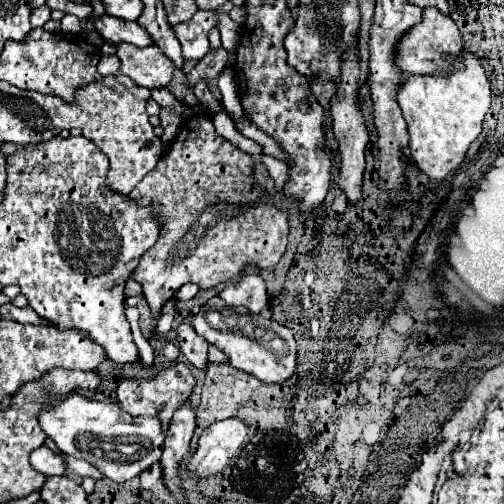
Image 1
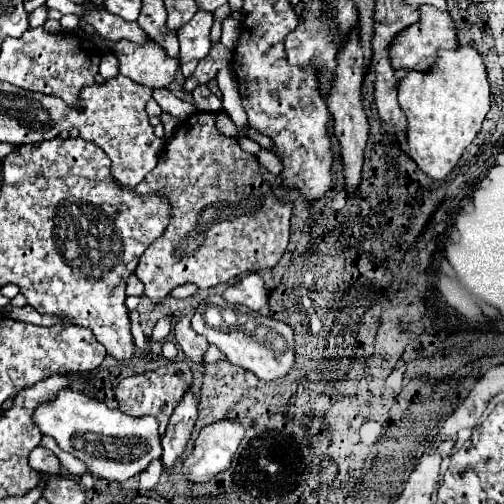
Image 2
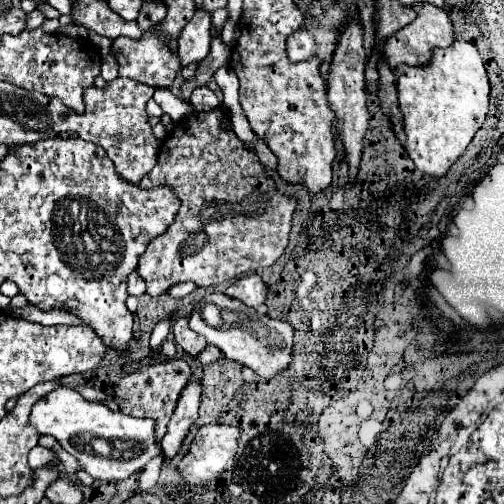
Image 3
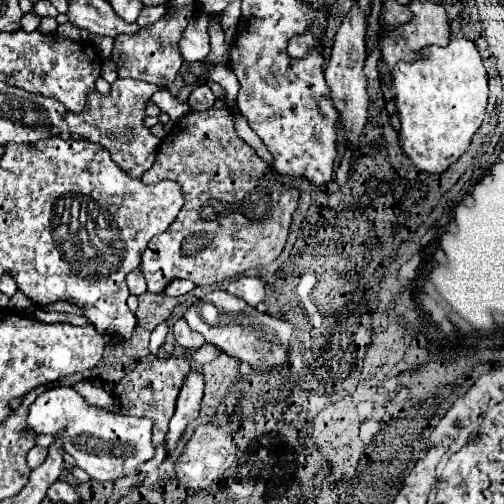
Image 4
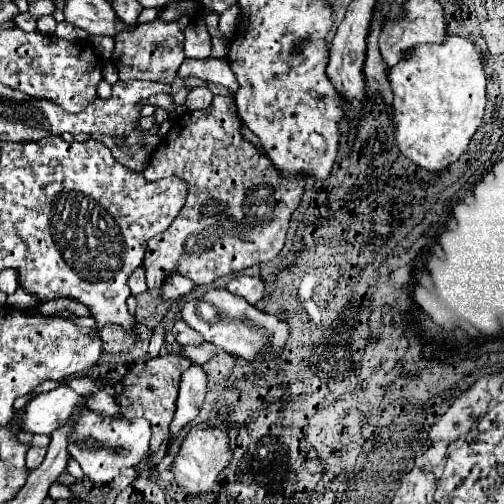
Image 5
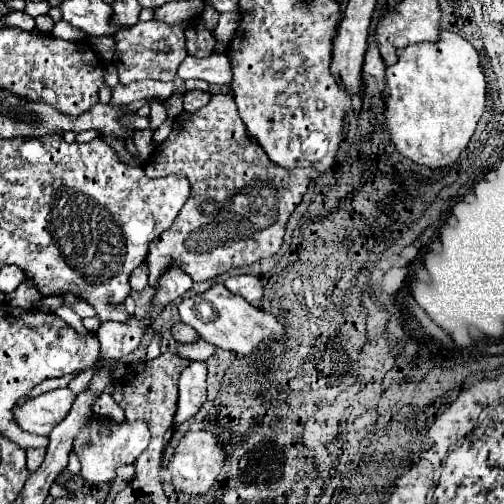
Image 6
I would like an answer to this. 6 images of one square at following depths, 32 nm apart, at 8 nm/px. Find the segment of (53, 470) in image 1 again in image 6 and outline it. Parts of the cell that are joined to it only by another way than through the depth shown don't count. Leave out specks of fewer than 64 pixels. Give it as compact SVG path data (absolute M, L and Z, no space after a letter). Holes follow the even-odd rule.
M30 448L26 450L26 454L28 454L28 470L36 472L36 468L40 468L40 464L44 462L46 448Z

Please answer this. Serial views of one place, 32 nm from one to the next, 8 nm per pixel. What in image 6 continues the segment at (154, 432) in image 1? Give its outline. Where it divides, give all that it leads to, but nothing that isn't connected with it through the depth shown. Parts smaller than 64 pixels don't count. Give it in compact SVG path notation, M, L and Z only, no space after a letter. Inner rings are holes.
M58 388L36 398L28 398L24 404L14 406L12 414L22 430L48 436L66 418L74 398L72 390ZM126 422L126 424L114 424L114 432L108 436L108 438L100 438L98 434L100 430L100 424L96 428L88 428L88 424L80 430L78 438L74 440L74 452L78 454L80 458L80 464L82 464L82 478L88 482L88 484L104 484L104 482L112 482L114 476L116 476L116 468L120 466L126 466L126 464L134 464L136 458L140 456L140 452L146 450L148 446L148 440L150 440L150 430L144 422Z

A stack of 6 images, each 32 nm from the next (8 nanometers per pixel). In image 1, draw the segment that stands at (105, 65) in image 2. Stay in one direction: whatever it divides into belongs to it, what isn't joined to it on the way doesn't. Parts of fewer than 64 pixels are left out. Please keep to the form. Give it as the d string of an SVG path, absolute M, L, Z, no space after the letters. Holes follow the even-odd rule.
M102 55L97 66L98 73L105 77L116 73L120 68L120 60L116 55Z

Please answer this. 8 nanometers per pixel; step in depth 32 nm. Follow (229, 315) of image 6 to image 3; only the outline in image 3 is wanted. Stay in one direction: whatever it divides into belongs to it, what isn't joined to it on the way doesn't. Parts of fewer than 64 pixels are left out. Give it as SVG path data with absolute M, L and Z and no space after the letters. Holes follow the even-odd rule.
M212 292L210 294L212 300L204 300L206 304L214 304L220 310L230 310L234 314L246 314L246 322L234 322L228 328L212 328L208 326L202 316L200 310L192 310L188 316L188 324L194 332L202 334L206 338L208 344L218 346L226 358L240 362L244 366L250 366L258 376L274 376L276 372L284 370L290 364L290 354L292 354L292 326L288 322L282 320L274 320L270 316L262 316L256 310L248 308L246 304L242 304L242 312L236 312L236 300L232 300L230 296L224 296L224 292Z

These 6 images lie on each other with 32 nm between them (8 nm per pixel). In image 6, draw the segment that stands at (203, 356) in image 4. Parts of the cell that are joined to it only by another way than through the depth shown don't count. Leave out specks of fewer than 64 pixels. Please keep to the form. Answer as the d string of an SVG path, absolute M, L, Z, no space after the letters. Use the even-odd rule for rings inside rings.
M200 338L195 343L178 343L176 350L181 357L189 361L196 360L205 362L208 358L210 358L210 356L212 356L212 354L214 354L216 346L212 346L212 344Z

